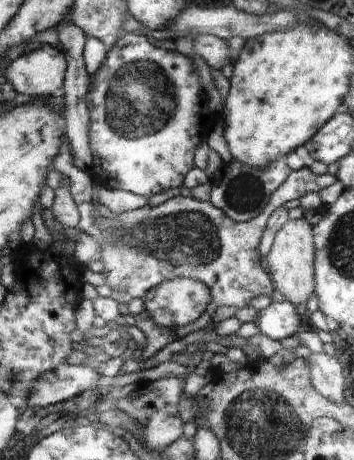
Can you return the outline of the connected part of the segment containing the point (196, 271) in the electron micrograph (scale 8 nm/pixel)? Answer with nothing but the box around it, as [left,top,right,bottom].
[54,134,337,312]

